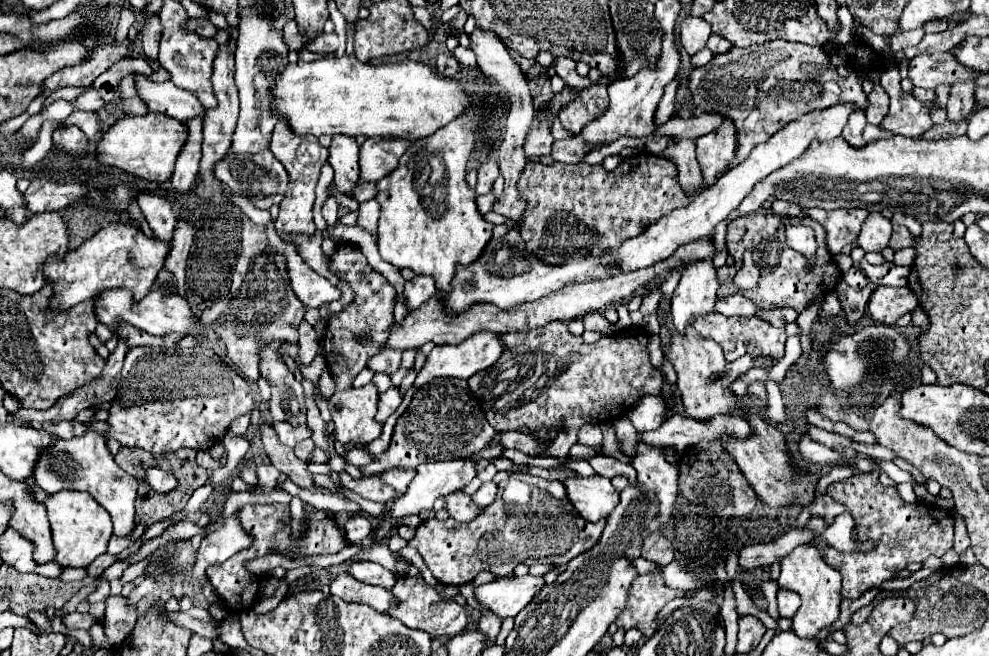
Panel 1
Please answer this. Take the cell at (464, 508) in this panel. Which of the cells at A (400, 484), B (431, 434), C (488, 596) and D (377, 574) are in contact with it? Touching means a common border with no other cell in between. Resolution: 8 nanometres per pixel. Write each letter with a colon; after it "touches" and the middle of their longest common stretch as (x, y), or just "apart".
A: apart
B: apart
C: apart
D: apart

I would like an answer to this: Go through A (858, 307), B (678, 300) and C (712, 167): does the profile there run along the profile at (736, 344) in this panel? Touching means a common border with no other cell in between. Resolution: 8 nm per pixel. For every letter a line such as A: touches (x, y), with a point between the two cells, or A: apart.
A: apart
B: touches (701, 317)
C: apart

